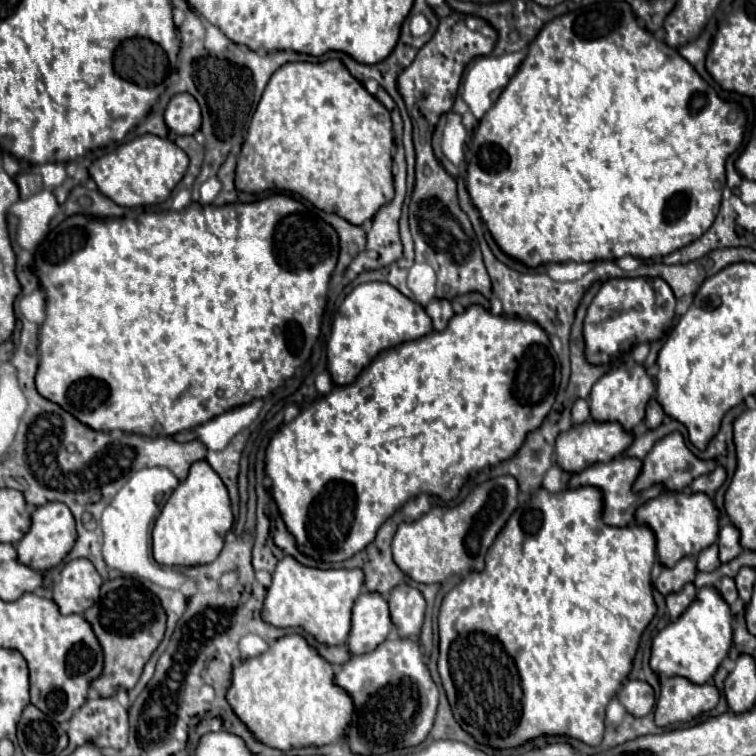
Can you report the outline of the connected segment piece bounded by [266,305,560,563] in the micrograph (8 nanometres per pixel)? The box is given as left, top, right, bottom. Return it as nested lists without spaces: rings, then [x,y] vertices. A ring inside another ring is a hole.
[[[470,305],[462,313],[456,313],[448,321],[444,331],[430,331],[428,335],[416,341],[408,341],[378,353],[378,357],[374,357],[374,361],[356,377],[354,383],[336,387],[328,395],[318,397],[314,403],[303,408],[292,421],[282,425],[282,429],[272,437],[266,449],[266,475],[272,479],[272,495],[274,501],[278,503],[280,515],[286,527],[290,529],[290,533],[296,537],[300,551],[306,553],[308,557],[324,559],[332,563],[350,559],[354,553],[362,551],[370,541],[374,541],[380,525],[394,511],[398,511],[408,499],[426,491],[442,497],[444,501],[450,501],[458,495],[460,487],[464,485],[464,481],[472,471],[494,467],[500,461],[514,457],[514,453],[522,447],[528,431],[538,429],[538,425],[552,409],[552,403],[558,393],[558,385],[560,385],[560,361],[546,331],[538,323],[520,317],[494,315],[482,305]]]

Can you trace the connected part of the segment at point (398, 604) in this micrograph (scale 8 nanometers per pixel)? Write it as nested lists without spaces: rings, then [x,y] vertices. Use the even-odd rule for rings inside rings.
[[[402,583],[392,589],[388,605],[392,623],[398,627],[400,637],[418,637],[426,611],[426,601],[422,593],[416,587]]]

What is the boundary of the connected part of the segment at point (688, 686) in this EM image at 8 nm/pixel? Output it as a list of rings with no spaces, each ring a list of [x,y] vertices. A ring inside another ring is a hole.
[[[660,677],[662,691],[656,705],[656,725],[666,727],[678,721],[692,721],[696,715],[712,711],[720,693],[712,681],[696,685],[686,677]]]

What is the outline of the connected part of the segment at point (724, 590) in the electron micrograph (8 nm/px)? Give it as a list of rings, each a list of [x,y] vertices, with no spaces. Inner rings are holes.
[[[722,577],[720,585],[718,585],[718,591],[722,593],[722,597],[726,599],[728,605],[732,605],[738,599],[738,591],[736,591],[736,585],[734,585],[732,577]]]

